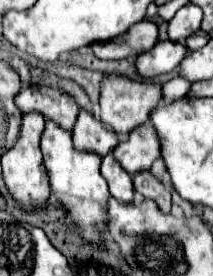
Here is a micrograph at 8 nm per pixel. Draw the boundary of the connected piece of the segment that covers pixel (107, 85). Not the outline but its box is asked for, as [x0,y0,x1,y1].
[99,74,161,132]

